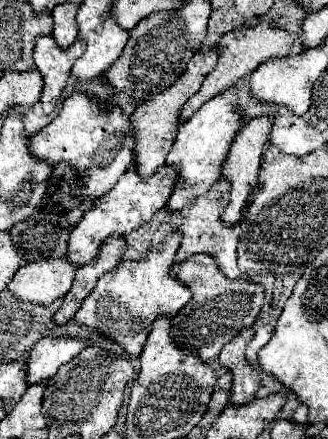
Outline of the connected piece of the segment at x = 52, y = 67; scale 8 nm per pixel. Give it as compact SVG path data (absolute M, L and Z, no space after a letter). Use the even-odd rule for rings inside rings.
M39 36L33 48L33 60L35 68L43 78L43 90L41 90L41 108L45 114L51 114L57 106L57 100L61 96L61 90L65 88L65 82L69 78L69 72L77 58L83 56L83 42L73 42L67 50L59 50L53 36Z

